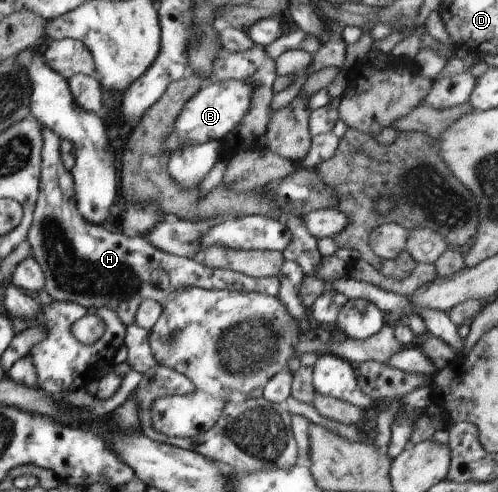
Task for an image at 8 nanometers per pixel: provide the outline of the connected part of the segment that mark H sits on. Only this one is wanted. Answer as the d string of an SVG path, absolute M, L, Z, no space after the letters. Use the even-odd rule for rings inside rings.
M43 128L45 146L43 149L43 175L40 186L39 202L35 211L35 223L32 226L29 244L33 258L39 261L46 276L46 292L56 301L71 301L84 306L86 311L96 311L100 307L112 310L118 319L128 328L135 326L138 306L146 299L154 300L162 306L169 295L177 289L199 287L202 289L225 289L228 291L256 292L276 297L279 281L276 277L248 277L227 269L210 269L196 259L188 259L161 252L150 245L142 235L129 236L126 233L108 232L102 226L86 224L76 208L75 181L65 168L61 152L62 138L50 128Z

